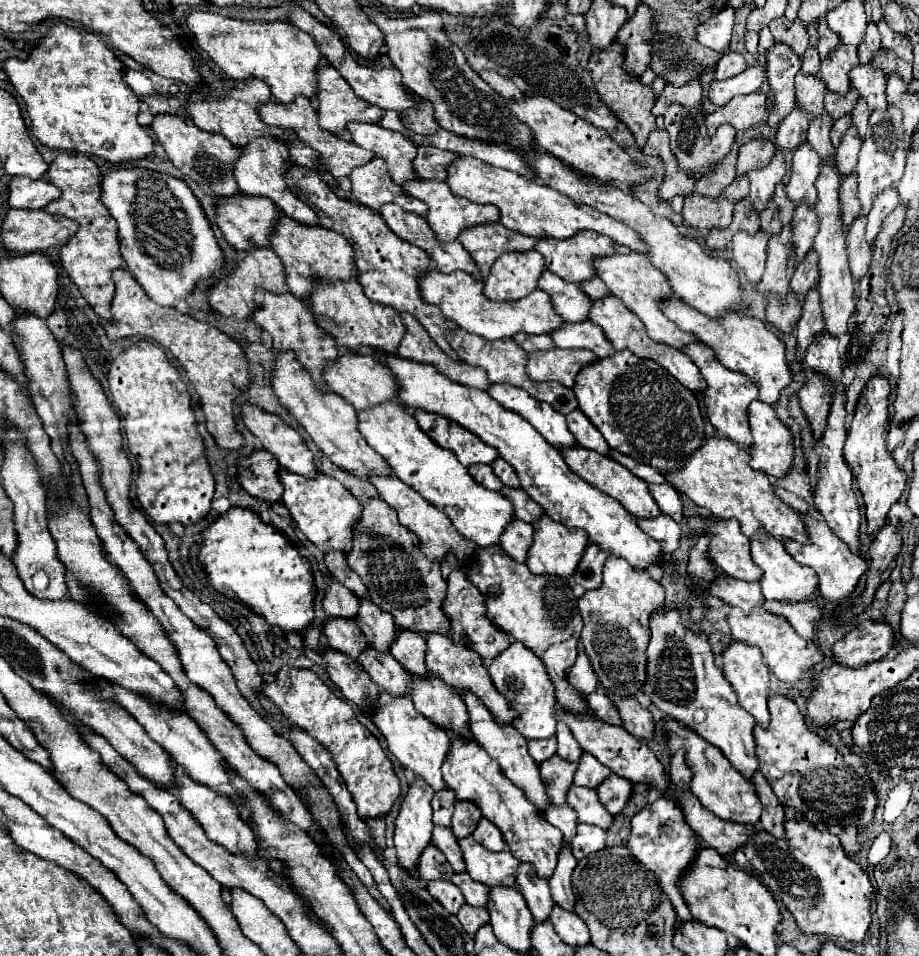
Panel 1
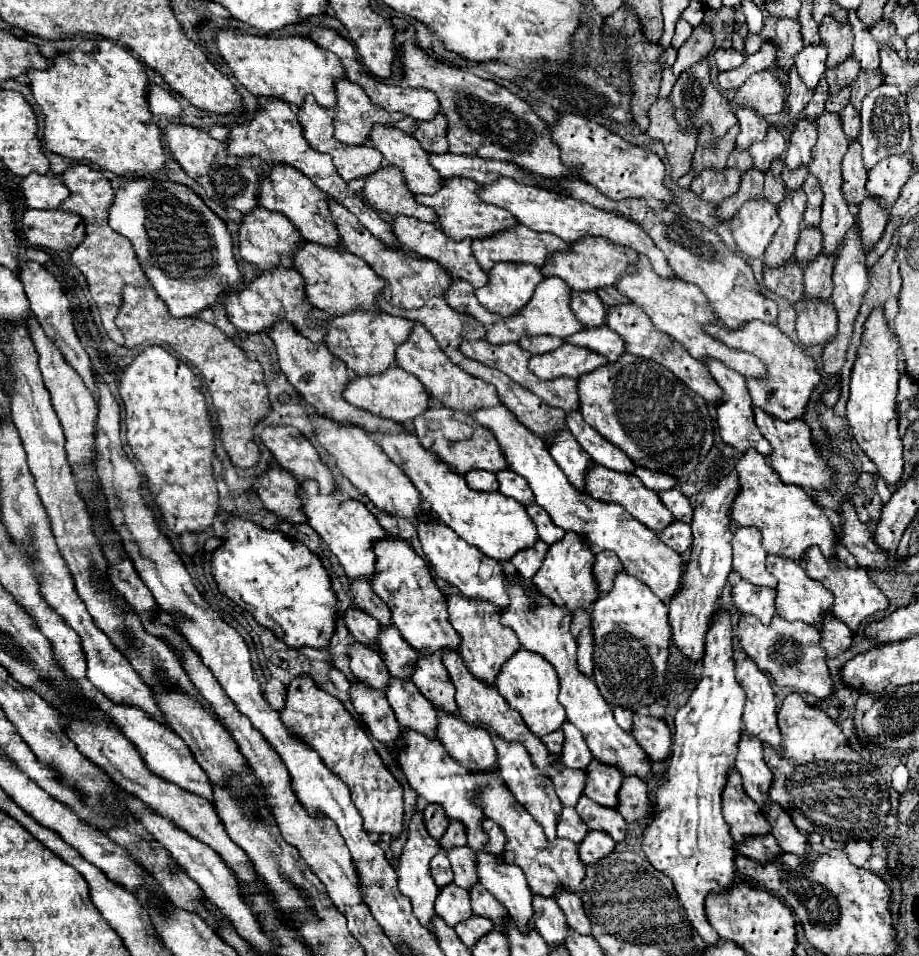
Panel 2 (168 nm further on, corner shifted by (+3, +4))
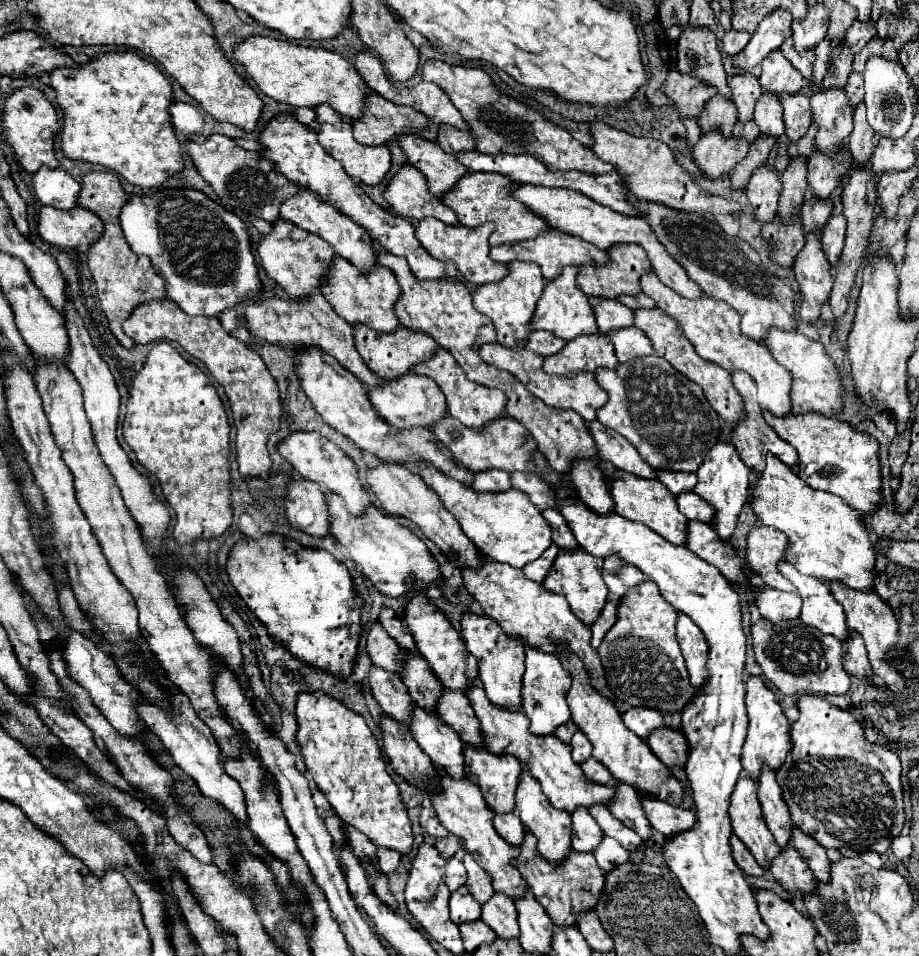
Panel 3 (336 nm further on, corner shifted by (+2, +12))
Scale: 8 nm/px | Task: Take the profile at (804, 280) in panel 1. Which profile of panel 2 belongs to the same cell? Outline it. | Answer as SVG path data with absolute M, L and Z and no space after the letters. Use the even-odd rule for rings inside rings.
M804 228L800 232L800 240L796 244L794 258L800 264L810 264L820 254L820 230L818 228Z

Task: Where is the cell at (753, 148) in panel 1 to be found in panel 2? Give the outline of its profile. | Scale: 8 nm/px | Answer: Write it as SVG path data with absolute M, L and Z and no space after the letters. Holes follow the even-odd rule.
M742 108L740 112L736 112L738 116L738 126L740 126L740 134L736 140L736 150L748 150L754 142L764 140L766 132L768 132L768 124L762 116L756 116L756 112L752 112L750 108Z

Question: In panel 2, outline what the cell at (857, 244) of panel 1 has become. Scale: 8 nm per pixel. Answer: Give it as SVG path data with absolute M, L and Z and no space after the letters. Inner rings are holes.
M864 198L864 202L858 206L856 224L866 252L880 240L886 222L888 218L886 218L886 212L880 212L880 204L876 204L876 200L872 198Z

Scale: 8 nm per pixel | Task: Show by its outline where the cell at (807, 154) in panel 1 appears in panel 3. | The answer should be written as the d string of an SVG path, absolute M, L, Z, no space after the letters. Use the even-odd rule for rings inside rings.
M783 94L783 122L785 122L785 134L791 138L791 142L797 142L811 126L811 106L807 94Z

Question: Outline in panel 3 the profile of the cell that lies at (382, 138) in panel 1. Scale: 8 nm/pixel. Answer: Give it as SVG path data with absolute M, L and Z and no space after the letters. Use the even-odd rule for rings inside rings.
M417 134L399 136L399 142L409 162L425 174L429 190L437 198L443 198L453 190L467 172L467 168L453 154L447 154L437 142L429 142Z

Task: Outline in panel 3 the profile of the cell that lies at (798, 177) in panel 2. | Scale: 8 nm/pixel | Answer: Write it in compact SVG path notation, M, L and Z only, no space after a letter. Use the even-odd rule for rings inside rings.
M811 124L811 128L807 130L805 136L801 136L795 144L789 146L791 156L809 156L813 152L813 144L815 144L815 134L817 134L817 124Z

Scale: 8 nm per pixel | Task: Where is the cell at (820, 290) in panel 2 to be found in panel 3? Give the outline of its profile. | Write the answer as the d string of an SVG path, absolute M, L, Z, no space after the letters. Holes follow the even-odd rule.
M833 214L827 224L823 226L823 234L821 234L821 244L823 244L823 252L827 256L827 260L831 264L837 262L841 250L843 250L843 234L845 234L845 226L847 220L843 214Z

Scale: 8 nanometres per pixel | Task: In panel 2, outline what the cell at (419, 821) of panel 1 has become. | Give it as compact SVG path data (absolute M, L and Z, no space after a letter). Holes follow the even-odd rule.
M414 810L412 814L412 820L408 824L408 840L402 848L402 854L398 856L398 868L396 868L396 874L398 874L398 888L404 896L410 898L412 902L412 908L414 908L414 914L416 918L420 920L420 924L428 930L430 928L430 918L434 916L434 900L438 896L438 886L434 884L432 876L430 876L430 858L440 850L440 842L436 838L432 838L424 826L424 818L422 818L422 810Z

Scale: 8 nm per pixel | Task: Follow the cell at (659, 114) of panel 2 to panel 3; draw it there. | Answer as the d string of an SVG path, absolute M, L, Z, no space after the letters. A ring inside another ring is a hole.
M671 66L665 80L665 94L675 102L675 108L681 116L697 118L705 102L717 94L717 88L705 84L691 74L679 72L677 66Z

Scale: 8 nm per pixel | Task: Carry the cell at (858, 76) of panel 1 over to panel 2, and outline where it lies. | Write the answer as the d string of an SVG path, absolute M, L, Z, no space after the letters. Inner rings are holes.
M856 12L848 16L852 34L854 34L854 48L852 48L852 58L860 62L860 68L864 72L876 72L880 68L880 52L876 40L872 40L872 34L864 28L864 24L858 20Z

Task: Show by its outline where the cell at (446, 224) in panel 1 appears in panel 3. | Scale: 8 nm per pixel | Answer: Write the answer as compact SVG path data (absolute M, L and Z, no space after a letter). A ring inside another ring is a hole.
M467 172L455 186L453 192L447 192L445 198L441 198L455 214L459 216L459 224L467 228L477 228L485 222L495 222L495 232L491 236L491 246L499 244L511 244L511 242L523 242L531 240L537 234L551 230L551 226L537 216L533 210L529 210L523 202L513 198L513 188L519 184L515 180L509 180L509 176L501 176L497 172Z

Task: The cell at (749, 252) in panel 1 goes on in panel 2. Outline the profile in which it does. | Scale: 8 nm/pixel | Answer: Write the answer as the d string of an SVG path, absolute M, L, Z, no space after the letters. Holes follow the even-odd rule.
M752 200L740 208L732 222L738 250L748 258L762 258L780 224L778 208L766 200Z

